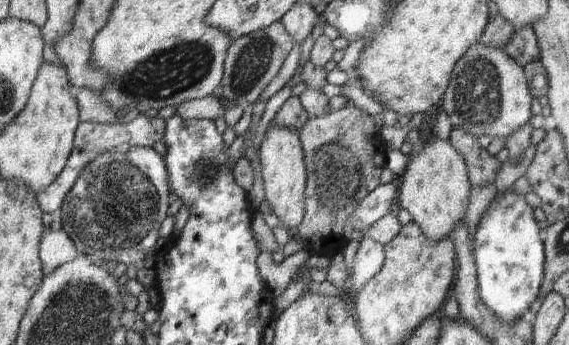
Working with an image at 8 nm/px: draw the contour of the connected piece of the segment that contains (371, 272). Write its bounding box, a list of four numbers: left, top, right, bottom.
[345,236,384,292]

